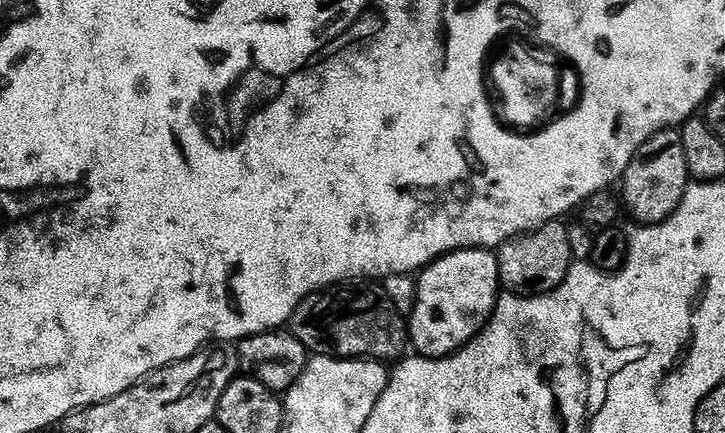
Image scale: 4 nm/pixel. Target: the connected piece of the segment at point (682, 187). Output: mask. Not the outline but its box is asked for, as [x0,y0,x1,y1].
[622,130,689,225]

